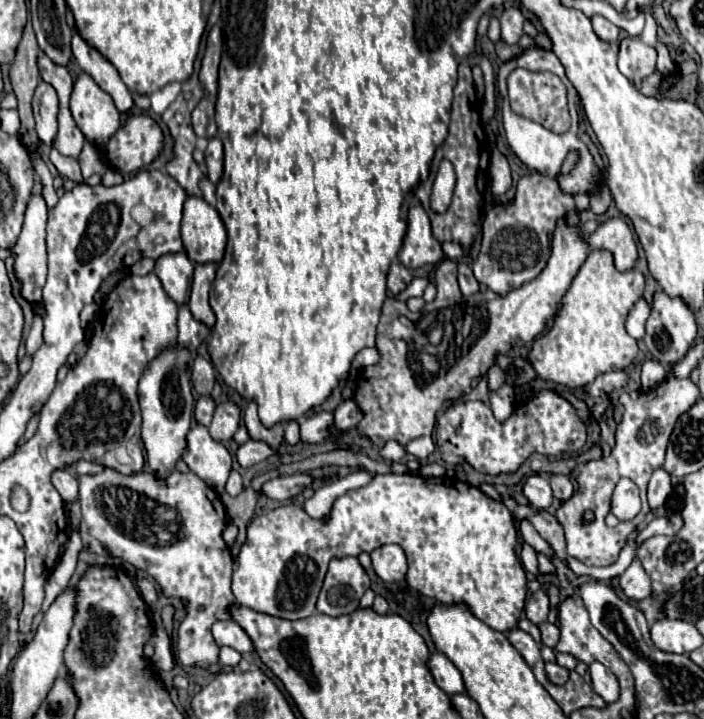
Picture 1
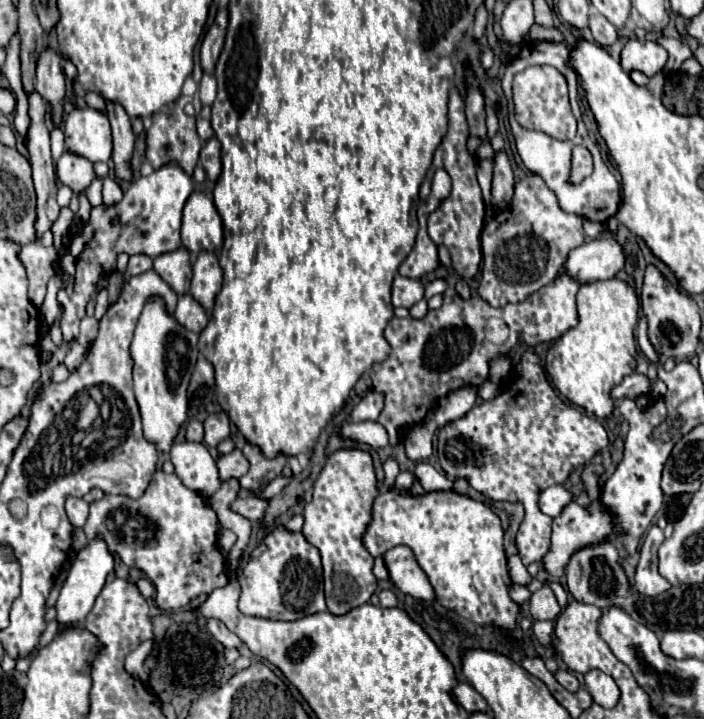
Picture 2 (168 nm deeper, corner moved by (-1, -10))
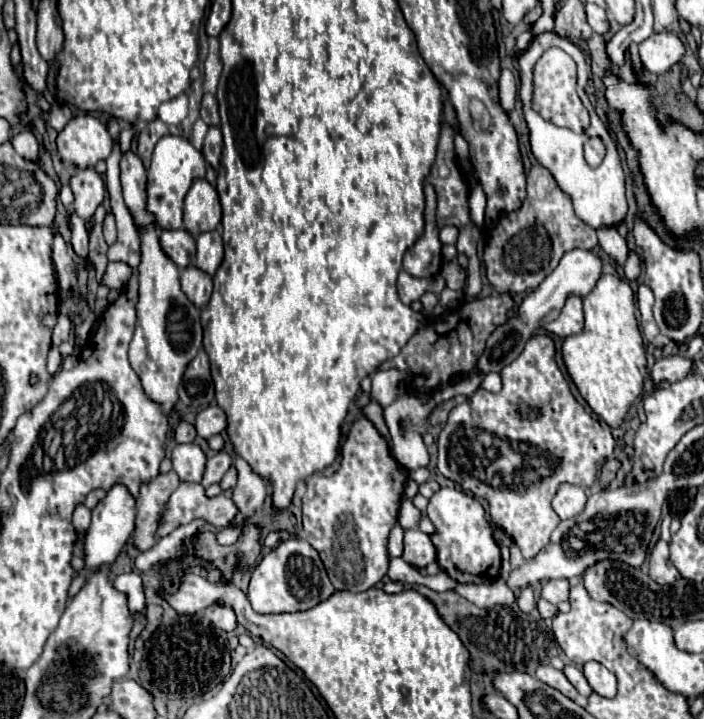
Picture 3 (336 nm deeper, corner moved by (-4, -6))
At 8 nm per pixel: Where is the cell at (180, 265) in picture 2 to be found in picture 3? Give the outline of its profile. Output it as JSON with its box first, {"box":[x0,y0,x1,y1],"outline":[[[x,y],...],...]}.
{"box":[159,230,195,268],"outline":[[[187,230],[161,232],[159,242],[163,252],[173,260],[175,266],[187,268],[195,260],[195,238]]]}

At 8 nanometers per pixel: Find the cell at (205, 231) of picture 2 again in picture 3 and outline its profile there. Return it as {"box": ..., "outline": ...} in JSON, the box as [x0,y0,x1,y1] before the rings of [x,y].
{"box":[183,180,221,236],"outline":[[[195,180],[185,196],[183,226],[193,236],[211,232],[221,222],[221,202],[215,188],[207,180]]]}

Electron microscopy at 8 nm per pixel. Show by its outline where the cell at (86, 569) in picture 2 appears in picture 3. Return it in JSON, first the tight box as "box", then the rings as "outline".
{"box":[85,486,135,572],"outline":[[[115,486],[107,492],[107,496],[93,508],[93,520],[85,534],[85,568],[89,572],[95,572],[103,566],[109,566],[119,556],[121,548],[129,540],[133,532],[133,520],[135,520],[135,500],[123,486]]]}

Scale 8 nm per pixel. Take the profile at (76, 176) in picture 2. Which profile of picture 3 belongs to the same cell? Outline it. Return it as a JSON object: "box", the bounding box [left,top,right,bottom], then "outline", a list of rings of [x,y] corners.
{"box":[69,166,105,228],"outline":[[[73,166],[69,186],[71,186],[73,196],[75,196],[73,208],[87,222],[87,228],[89,228],[89,218],[95,214],[95,208],[105,198],[103,178],[95,168],[83,168],[81,170],[81,168]]]}

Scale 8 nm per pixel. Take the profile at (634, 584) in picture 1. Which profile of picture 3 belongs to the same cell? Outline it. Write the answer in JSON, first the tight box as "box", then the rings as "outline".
{"box":[649,540,679,584],"outline":[[[657,540],[649,554],[649,576],[657,584],[673,584],[679,580],[679,572],[669,562],[669,548],[665,540]]]}

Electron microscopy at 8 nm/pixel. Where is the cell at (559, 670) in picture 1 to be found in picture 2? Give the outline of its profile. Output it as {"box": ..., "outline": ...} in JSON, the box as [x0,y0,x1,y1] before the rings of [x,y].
{"box":[554,670,580,692],"outline":[[[558,670],[554,676],[556,676],[556,680],[558,680],[568,692],[578,692],[578,690],[580,690],[580,684],[578,684],[578,680],[576,680],[576,676],[574,676],[572,672],[568,672],[568,670]]]}

